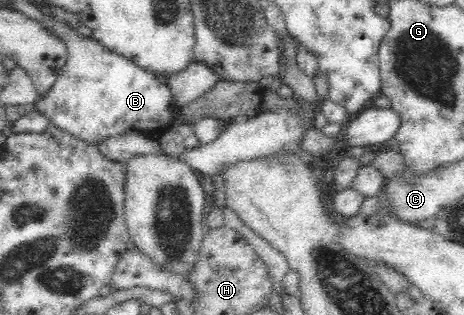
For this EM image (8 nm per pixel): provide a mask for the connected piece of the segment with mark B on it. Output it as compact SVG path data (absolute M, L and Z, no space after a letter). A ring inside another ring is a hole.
M54 22L49 30L67 46L67 61L52 90L35 101L35 111L42 113L50 124L94 145L125 132L160 138L171 129L178 105L162 78L109 51L91 36L70 32L66 23Z

